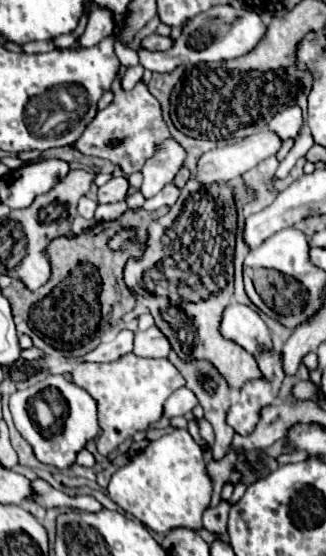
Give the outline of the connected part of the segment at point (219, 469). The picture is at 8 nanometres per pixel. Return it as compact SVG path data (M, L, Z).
M229 452L229 456L223 456L221 460L211 460L211 462L209 462L207 468L209 468L209 474L211 474L213 482L215 482L211 506L215 506L215 504L221 500L221 488L223 488L223 484L229 480L229 474L233 472L235 460L237 460L237 452Z

